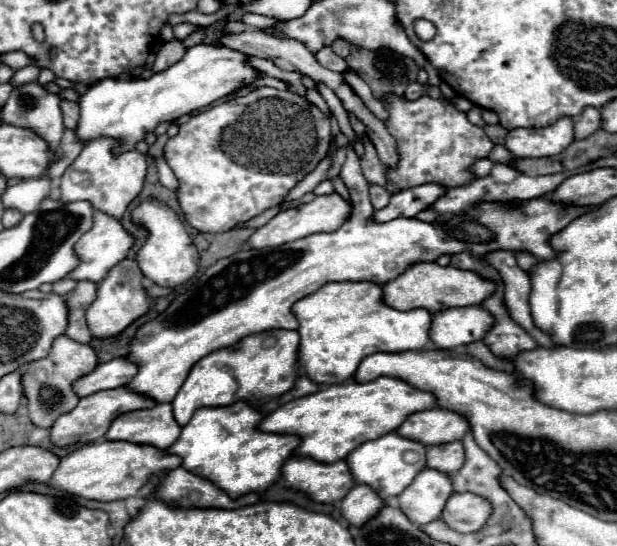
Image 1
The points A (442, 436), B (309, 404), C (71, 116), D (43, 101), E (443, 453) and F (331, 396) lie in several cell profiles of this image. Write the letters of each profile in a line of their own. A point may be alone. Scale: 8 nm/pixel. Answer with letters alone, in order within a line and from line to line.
A
B F
C
D
E

